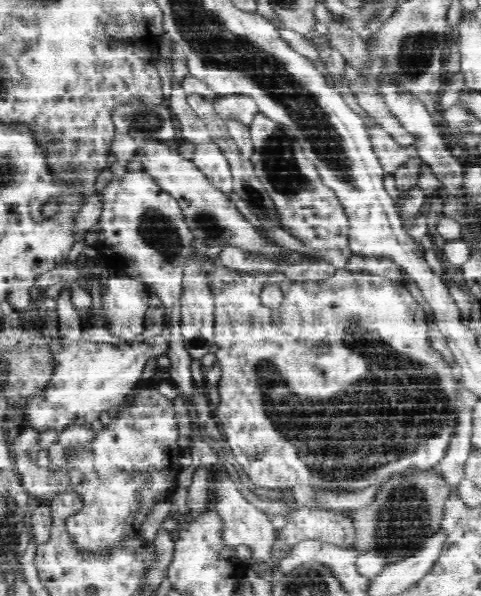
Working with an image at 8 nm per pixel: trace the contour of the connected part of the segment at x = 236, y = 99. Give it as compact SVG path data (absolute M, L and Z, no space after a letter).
M224 95L216 102L218 114L226 122L238 122L244 126L250 126L259 113L254 99L248 95Z

